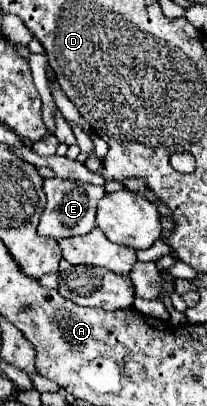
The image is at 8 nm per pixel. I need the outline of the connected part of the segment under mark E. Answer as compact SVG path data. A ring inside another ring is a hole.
M51 177L51 179L43 181L43 191L47 195L47 203L45 203L45 209L43 209L39 225L37 225L39 235L63 239L63 237L73 237L73 235L87 235L89 231L95 229L97 203L105 195L103 187Z

